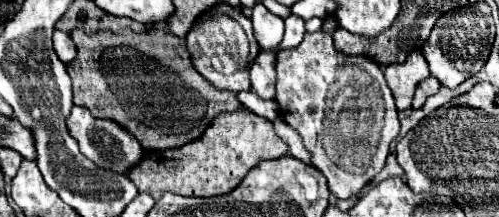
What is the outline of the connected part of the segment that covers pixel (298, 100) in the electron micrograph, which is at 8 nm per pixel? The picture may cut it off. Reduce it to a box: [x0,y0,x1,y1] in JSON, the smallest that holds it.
[276,31,400,199]

